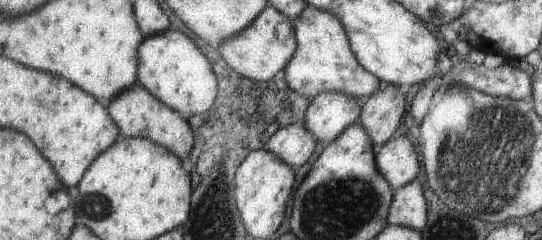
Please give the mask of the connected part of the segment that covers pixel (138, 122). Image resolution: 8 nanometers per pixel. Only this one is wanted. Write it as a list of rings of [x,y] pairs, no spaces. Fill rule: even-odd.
[[[136,83],[132,88],[124,90],[116,98],[105,103],[108,115],[118,128],[120,137],[124,138],[148,138],[150,142],[162,146],[164,150],[170,150],[178,160],[187,164],[190,151],[193,147],[193,136],[187,119],[158,102],[154,96],[150,96],[146,90]]]

